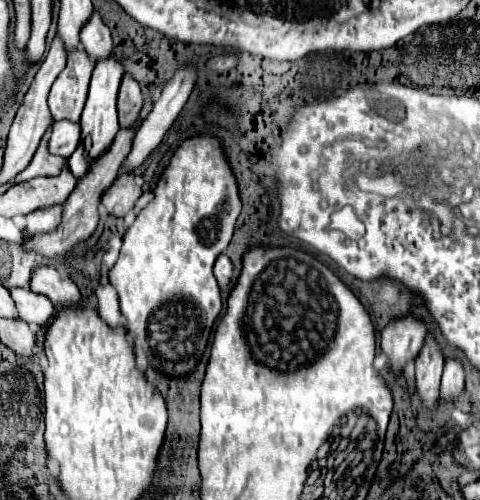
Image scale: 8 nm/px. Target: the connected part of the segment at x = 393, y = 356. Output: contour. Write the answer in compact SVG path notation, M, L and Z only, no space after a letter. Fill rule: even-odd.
M413 316L395 318L383 328L381 350L387 354L393 372L399 372L407 360L419 354L425 334L427 334L425 322Z

